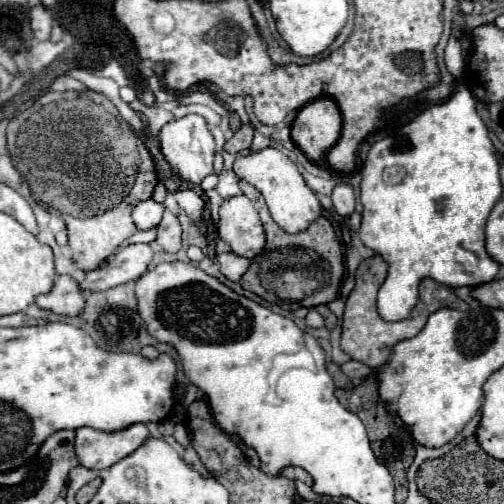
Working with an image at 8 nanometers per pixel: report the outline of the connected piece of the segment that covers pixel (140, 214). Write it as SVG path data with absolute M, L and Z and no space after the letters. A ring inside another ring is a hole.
M148 199L148 201L142 201L134 207L132 219L134 219L136 229L146 231L146 229L152 229L152 227L160 225L162 213L164 213L164 207L158 205L154 199Z

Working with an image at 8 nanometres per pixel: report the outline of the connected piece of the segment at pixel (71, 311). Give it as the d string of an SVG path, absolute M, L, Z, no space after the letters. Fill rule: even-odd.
M60 275L50 293L36 297L36 305L40 309L52 311L56 315L76 317L82 313L82 309L86 305L84 295L86 293L84 293L84 289L80 289L80 283L72 281L72 277L68 277L68 275Z

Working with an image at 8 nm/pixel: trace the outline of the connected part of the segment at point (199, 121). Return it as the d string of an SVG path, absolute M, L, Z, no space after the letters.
M186 115L182 119L174 119L164 125L160 131L160 149L166 157L166 161L172 165L174 173L178 173L182 179L190 183L200 183L206 175L212 173L212 161L214 161L214 137L206 125L206 119L200 115Z

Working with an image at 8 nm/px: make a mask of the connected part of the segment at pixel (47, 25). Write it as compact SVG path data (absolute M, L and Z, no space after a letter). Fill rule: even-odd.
M38 5L38 7L32 7L32 29L34 29L34 35L42 41L50 39L50 29L52 29L52 23L50 23L50 15L48 11Z

